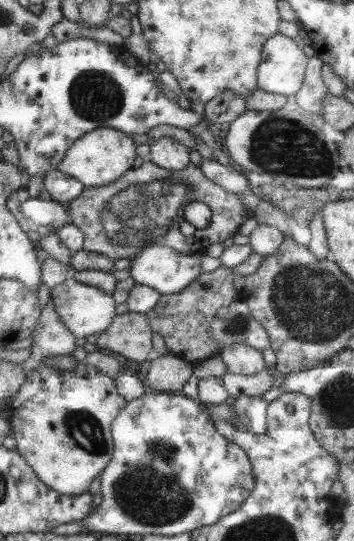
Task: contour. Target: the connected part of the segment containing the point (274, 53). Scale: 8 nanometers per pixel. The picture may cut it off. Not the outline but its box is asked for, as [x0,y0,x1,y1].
[257,33,305,96]

